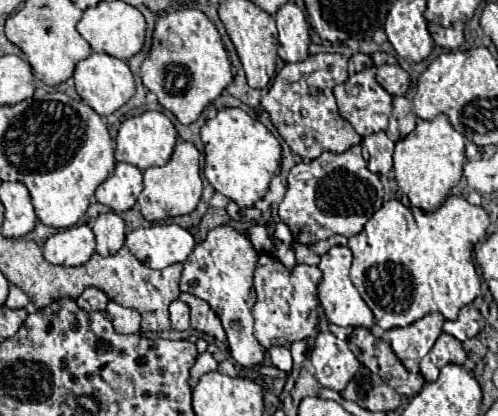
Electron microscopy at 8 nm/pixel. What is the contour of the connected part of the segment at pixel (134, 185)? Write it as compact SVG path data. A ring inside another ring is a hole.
M117 164L113 174L97 186L97 202L109 206L113 212L125 212L135 206L139 192L143 190L143 174L133 164Z

